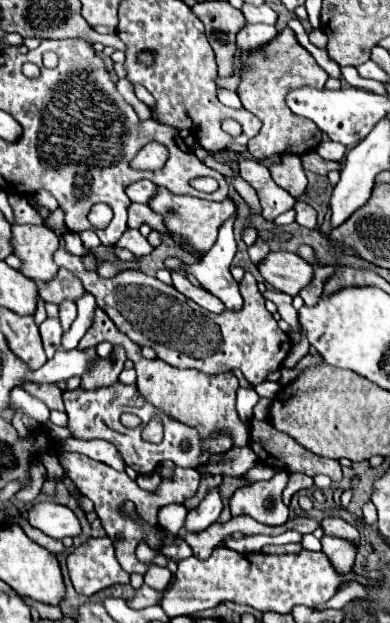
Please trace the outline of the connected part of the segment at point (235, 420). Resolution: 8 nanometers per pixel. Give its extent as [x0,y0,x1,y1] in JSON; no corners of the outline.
[78,309,250,447]

